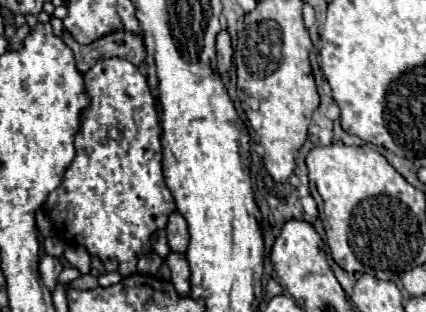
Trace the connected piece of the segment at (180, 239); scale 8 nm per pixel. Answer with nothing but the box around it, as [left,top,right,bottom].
[166,212,190,254]

